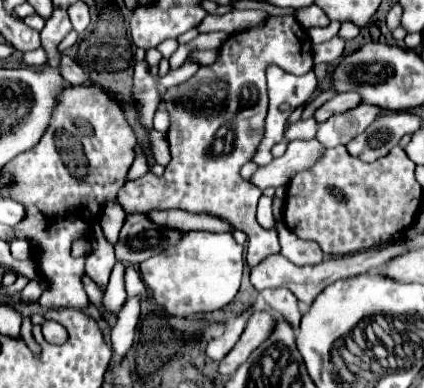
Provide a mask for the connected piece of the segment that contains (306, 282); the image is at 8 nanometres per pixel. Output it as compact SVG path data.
M387 245L381 249L369 249L365 253L355 253L349 257L331 257L331 259L323 259L317 265L307 265L307 267L297 267L291 261L287 261L283 255L269 255L265 261L261 261L257 267L253 267L251 271L251 283L255 289L263 291L263 289L277 289L277 287L285 287L289 289L301 303L311 305L315 301L315 297L331 283L345 279L345 277L353 277L353 275L361 275L367 271L379 271L391 257L405 253L405 245Z

